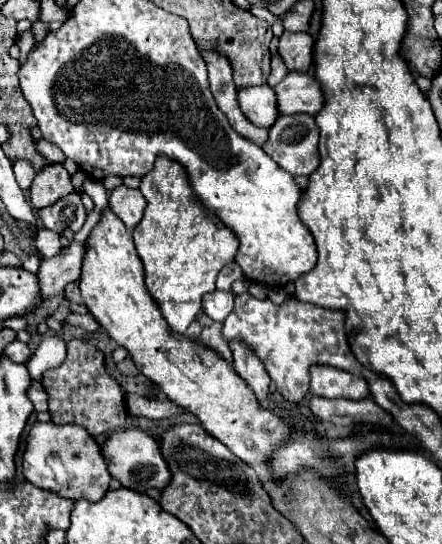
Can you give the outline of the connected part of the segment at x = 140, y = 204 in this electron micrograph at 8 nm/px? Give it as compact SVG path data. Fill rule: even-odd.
M122 184L112 190L110 208L112 208L112 212L116 212L120 216L120 220L128 226L128 230L132 230L142 220L142 214L146 208L146 198L142 196L140 190L134 190L134 188L128 188Z

